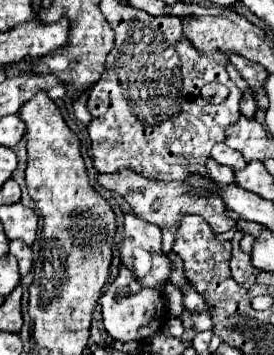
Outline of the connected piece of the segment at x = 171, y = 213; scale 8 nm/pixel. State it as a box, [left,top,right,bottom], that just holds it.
[99,171,237,253]

